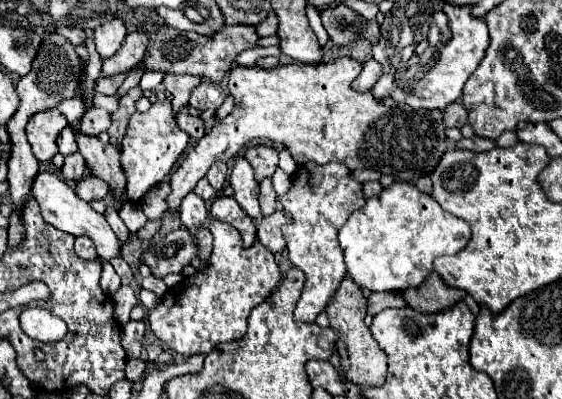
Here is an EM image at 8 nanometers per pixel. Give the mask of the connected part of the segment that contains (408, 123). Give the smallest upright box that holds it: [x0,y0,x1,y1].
[166,55,448,215]

